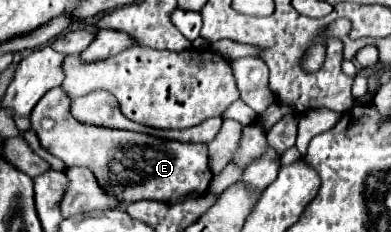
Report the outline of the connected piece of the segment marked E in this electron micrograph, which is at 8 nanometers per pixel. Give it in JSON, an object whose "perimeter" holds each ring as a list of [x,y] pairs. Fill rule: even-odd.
{"perimeter":[[[62,87],[50,89],[38,101],[30,115],[30,121],[40,139],[40,145],[48,153],[60,157],[66,165],[88,167],[90,171],[94,171],[100,187],[106,193],[116,195],[126,203],[142,199],[182,203],[208,191],[212,171],[208,167],[206,145],[178,143],[134,131],[84,125],[70,115],[70,97],[62,91]]]}

